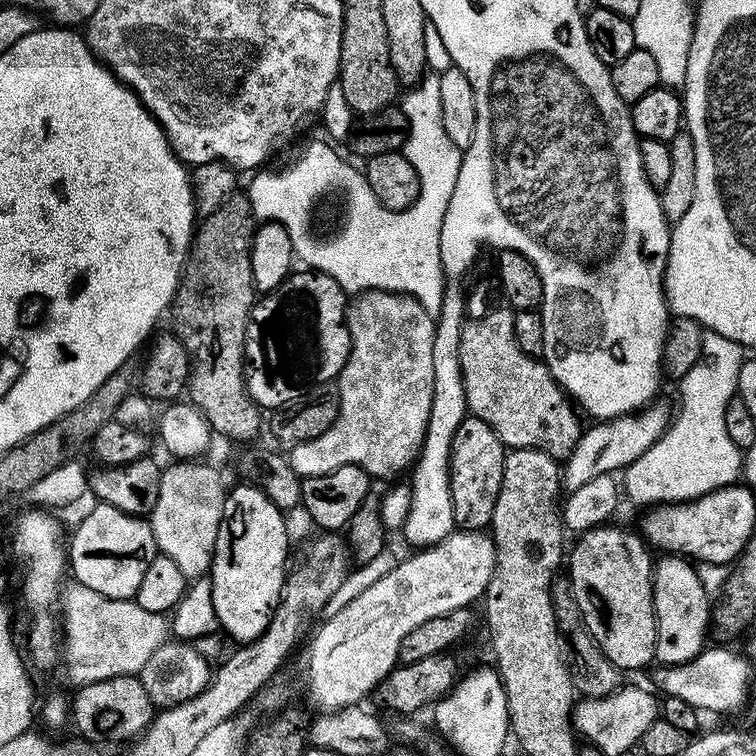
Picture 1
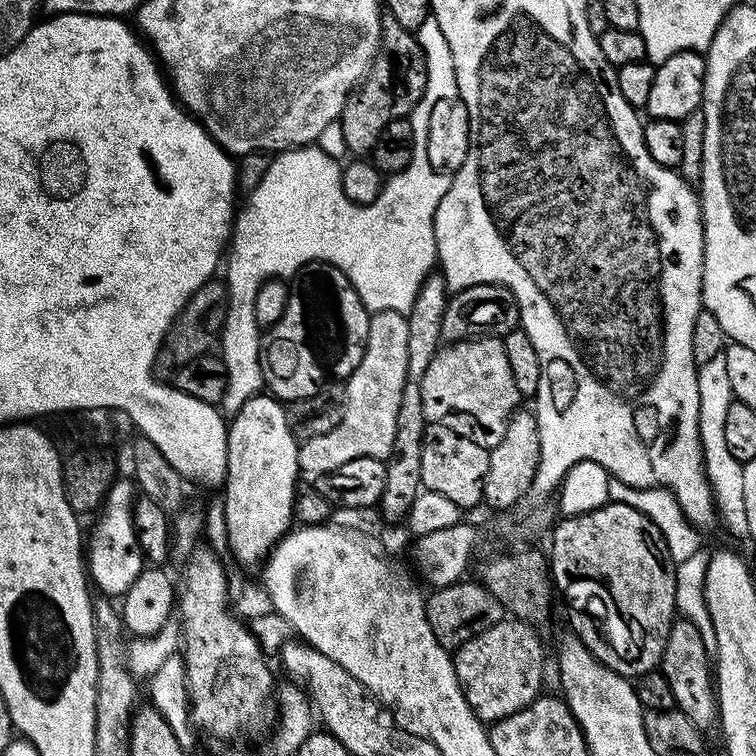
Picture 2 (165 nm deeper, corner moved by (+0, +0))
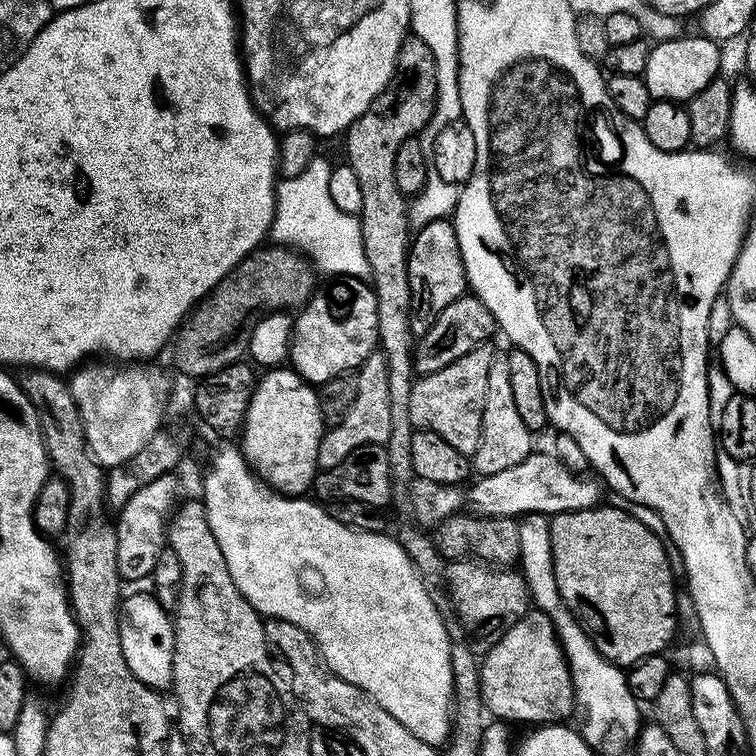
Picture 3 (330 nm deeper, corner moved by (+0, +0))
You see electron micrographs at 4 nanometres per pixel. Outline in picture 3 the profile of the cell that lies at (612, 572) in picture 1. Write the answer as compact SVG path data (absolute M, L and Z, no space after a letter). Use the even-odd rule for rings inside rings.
M597 506L588 509L578 509L573 512L562 512L551 517L550 526L550 546L554 554L554 574L558 578L558 590L566 602L566 606L572 611L573 616L579 620L588 637L594 642L598 651L607 658L612 664L621 666L631 666L637 664L642 658L647 656L659 656L673 643L672 635L676 632L676 620L678 621L677 595L678 584L677 577L672 575L670 562L667 558L668 548L661 537L656 536L646 526L631 515L624 508L604 508Z

